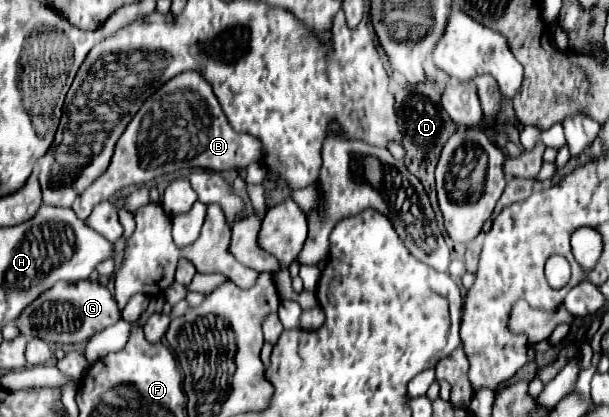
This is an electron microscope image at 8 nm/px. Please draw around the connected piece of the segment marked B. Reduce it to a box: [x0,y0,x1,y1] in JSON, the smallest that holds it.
[72,72,262,220]

